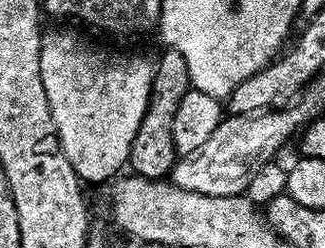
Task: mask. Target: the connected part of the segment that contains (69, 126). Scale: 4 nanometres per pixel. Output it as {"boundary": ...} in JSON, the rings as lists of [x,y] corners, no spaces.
{"boundary":[[[71,30],[46,31],[39,40],[39,55],[41,84],[49,96],[63,155],[84,183],[114,179],[131,157],[133,136],[137,136],[149,104],[155,62],[143,54],[98,50]]]}

